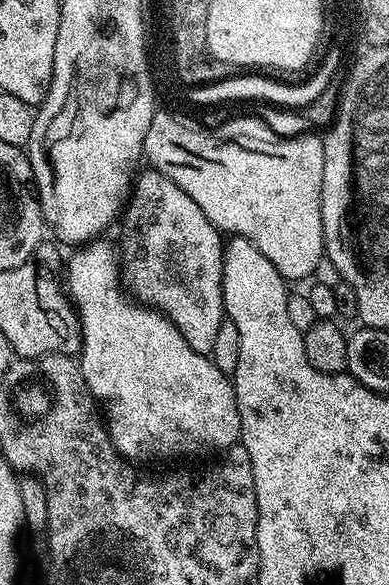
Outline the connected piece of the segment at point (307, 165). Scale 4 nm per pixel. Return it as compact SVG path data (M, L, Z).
M155 114L149 132L145 132L143 158L150 169L169 176L224 235L244 238L255 245L257 252L263 253L285 280L310 279L318 261L325 257L321 216L321 184L325 176L323 138L315 132L280 136L258 129L255 130L253 119L234 116L203 134L203 130L183 126L179 118Z

